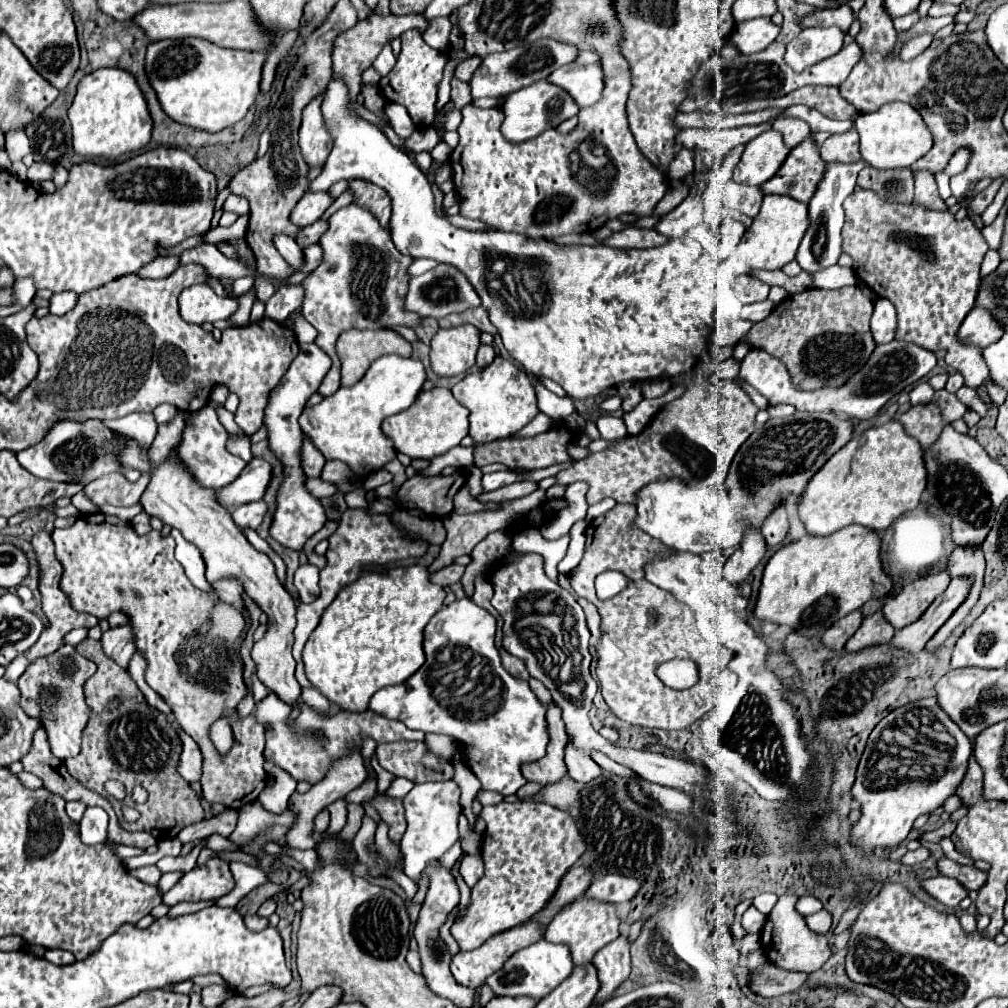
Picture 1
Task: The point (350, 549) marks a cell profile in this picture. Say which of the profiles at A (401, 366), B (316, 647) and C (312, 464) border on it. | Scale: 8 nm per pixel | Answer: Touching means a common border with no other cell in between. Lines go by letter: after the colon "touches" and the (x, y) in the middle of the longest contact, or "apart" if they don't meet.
A: apart
B: touches (328, 606)
C: apart

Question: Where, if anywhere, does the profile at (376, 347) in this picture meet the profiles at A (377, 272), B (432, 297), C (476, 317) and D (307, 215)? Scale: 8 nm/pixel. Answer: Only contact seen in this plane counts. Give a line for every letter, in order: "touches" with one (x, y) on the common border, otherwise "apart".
A: touches (338, 339)
B: apart
C: apart
D: apart

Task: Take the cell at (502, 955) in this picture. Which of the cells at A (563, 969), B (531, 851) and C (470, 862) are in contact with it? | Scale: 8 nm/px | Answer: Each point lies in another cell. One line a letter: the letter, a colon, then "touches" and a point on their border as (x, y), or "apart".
A: touches (510, 956)
B: touches (494, 935)
C: apart

